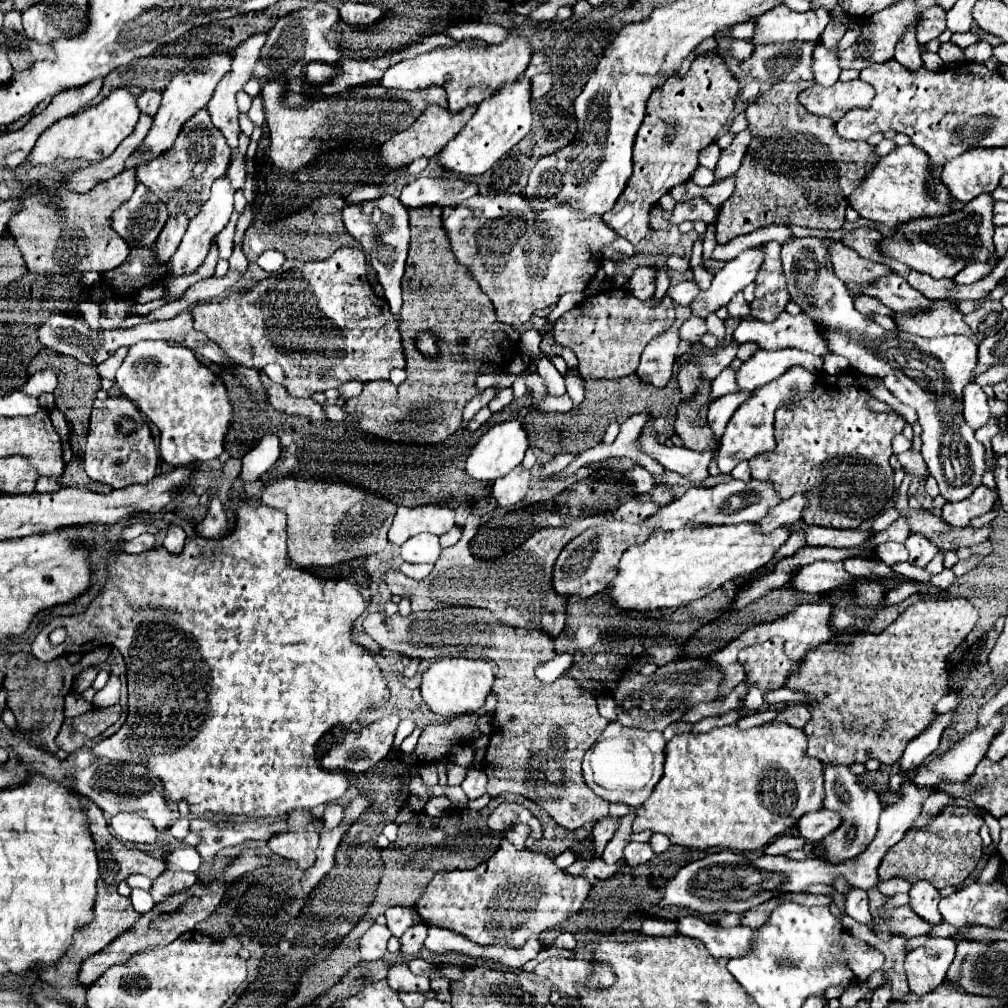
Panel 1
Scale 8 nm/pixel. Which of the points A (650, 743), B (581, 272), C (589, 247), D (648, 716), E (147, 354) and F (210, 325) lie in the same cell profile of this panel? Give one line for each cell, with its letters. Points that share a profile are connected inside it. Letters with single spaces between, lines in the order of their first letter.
A
B C
D
E
F

